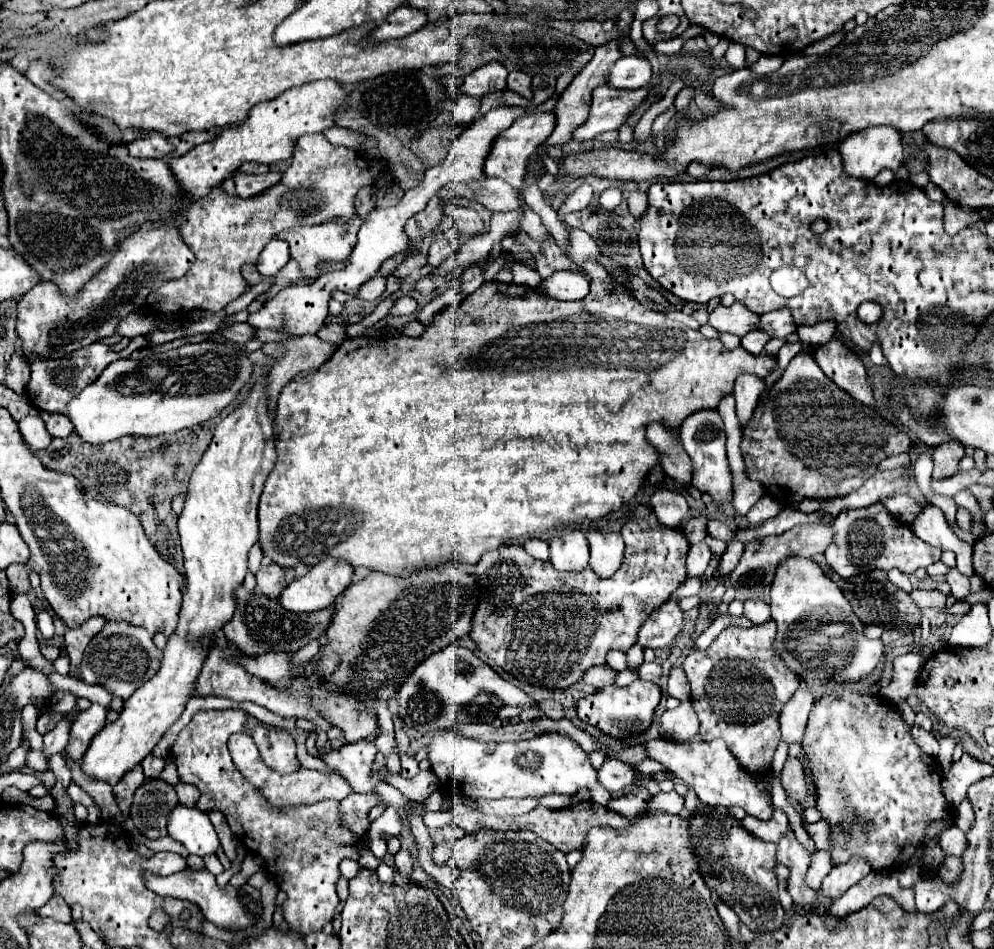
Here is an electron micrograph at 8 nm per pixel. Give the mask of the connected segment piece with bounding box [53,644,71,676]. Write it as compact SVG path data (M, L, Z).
M65 644L61 646L61 656L59 656L59 658L57 658L53 664L55 664L55 668L57 668L57 672L59 672L59 674L63 674L63 676L67 676L67 674L69 674L71 664L69 664L69 654L67 654Z

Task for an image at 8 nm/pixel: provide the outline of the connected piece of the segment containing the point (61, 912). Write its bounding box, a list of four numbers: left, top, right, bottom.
[37,896,72,923]

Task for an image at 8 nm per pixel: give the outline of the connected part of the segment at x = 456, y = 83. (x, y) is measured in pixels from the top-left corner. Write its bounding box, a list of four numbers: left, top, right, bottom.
[441,62,507,98]

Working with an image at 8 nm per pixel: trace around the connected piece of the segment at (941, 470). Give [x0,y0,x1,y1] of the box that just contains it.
[933,440,965,480]

